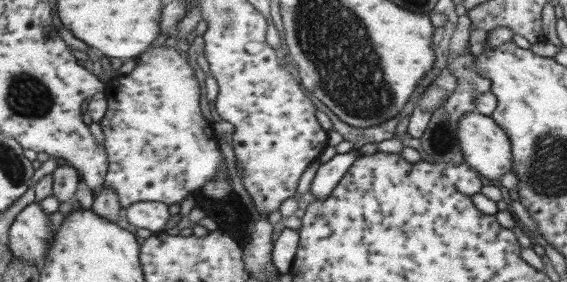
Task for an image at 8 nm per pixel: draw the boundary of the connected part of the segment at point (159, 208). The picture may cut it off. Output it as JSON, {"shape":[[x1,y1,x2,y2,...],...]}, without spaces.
{"shape":[[157,201,135,202,127,206,126,210,127,220,131,225,153,233,164,232,171,218,169,205]]}

